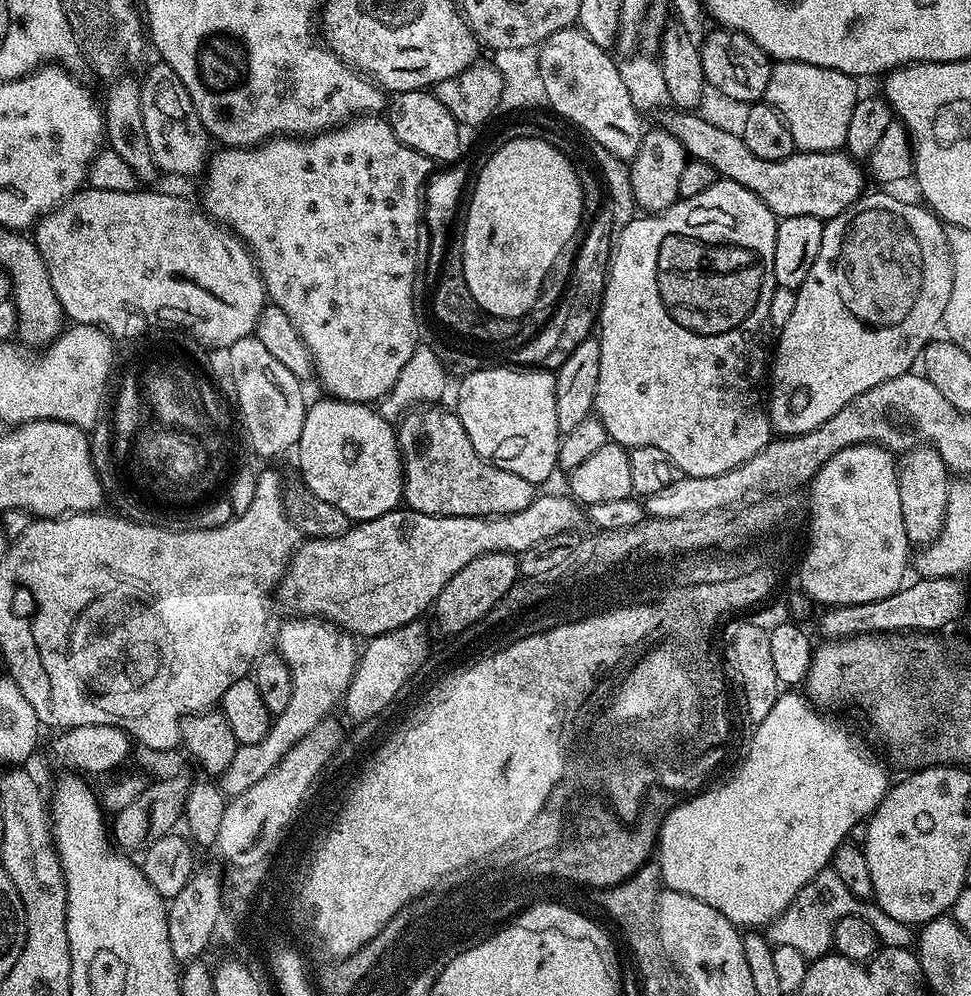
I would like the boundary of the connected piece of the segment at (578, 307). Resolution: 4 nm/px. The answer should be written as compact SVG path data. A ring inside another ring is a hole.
M600 208L591 217L592 225L583 233L584 241L576 252L576 261L572 264L572 273L568 276L568 285L552 312L552 317L541 326L516 352L515 363L520 366L539 366L544 370L555 370L574 354L574 350L581 342L593 335L600 318L600 307L604 301L604 287L608 285L608 266L612 258L612 251L608 248L608 224L612 224L612 216L608 216Z

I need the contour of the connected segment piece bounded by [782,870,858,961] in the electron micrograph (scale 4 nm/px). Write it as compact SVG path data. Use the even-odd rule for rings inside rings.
M831 870L819 872L790 902L790 906L785 910L782 917L784 924L783 943L806 946L806 955L809 961L817 960L819 956L829 955L832 948L832 935L834 926L842 918L853 915L857 911L858 901L850 890L846 890L842 878L834 874Z

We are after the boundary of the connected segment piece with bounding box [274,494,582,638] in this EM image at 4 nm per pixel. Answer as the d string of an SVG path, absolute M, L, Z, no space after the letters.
M537 495L536 499L530 502L530 506L526 506L526 510L518 510L509 516L435 516L434 514L422 514L410 507L401 506L395 508L393 512L387 512L373 520L361 520L353 523L340 537L305 539L303 543L297 547L296 551L293 552L292 559L288 562L288 569L284 571L284 577L280 579L280 585L274 589L275 603L277 600L277 602L288 611L288 614L291 614L293 617L327 620L328 623L334 624L338 628L343 628L345 632L350 632L357 638L371 638L386 634L390 630L398 630L398 626L406 626L411 620L420 620L421 617L423 617L423 612L426 611L427 613L436 603L436 599L441 594L443 587L450 582L454 574L458 574L464 566L474 561L474 559L480 555L485 555L488 552L510 552L519 554L530 550L530 546L534 546L534 542L542 542L542 538L550 538L553 534L562 534L563 532L576 530L576 527L580 524L580 520L582 524L581 505L573 500L571 495L563 495L564 496Z

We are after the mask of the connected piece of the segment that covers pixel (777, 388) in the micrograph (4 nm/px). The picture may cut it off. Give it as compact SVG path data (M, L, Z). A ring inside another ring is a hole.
M869 191L861 195L842 214L838 214L824 225L822 234L822 246L818 246L818 258L814 258L814 266L810 266L810 274L802 282L800 288L795 289L796 301L794 311L790 313L790 319L786 326L779 329L780 341L775 341L774 355L770 360L770 388L772 384L772 396L767 397L766 407L768 417L772 420L772 427L781 437L801 436L826 422L826 418L834 418L850 398L858 398L858 394L866 394L874 386L886 382L890 378L898 378L903 372L913 371L912 363L921 359L924 347L931 344L937 335L943 322L943 310L946 302L950 302L950 290L952 289L952 253L948 247L948 236L945 227L938 216L927 207L919 203L907 204L896 196L887 196L887 191Z

